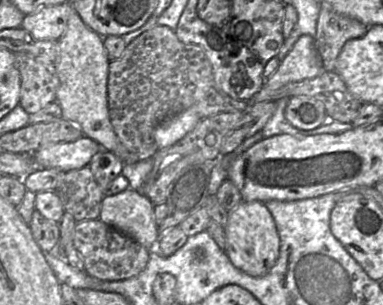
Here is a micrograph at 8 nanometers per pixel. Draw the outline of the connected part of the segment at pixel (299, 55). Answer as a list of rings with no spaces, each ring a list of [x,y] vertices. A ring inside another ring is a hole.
[[[303,35],[281,61],[274,74],[266,79],[264,86],[277,89],[288,83],[315,78],[323,71],[315,46],[315,38]]]

